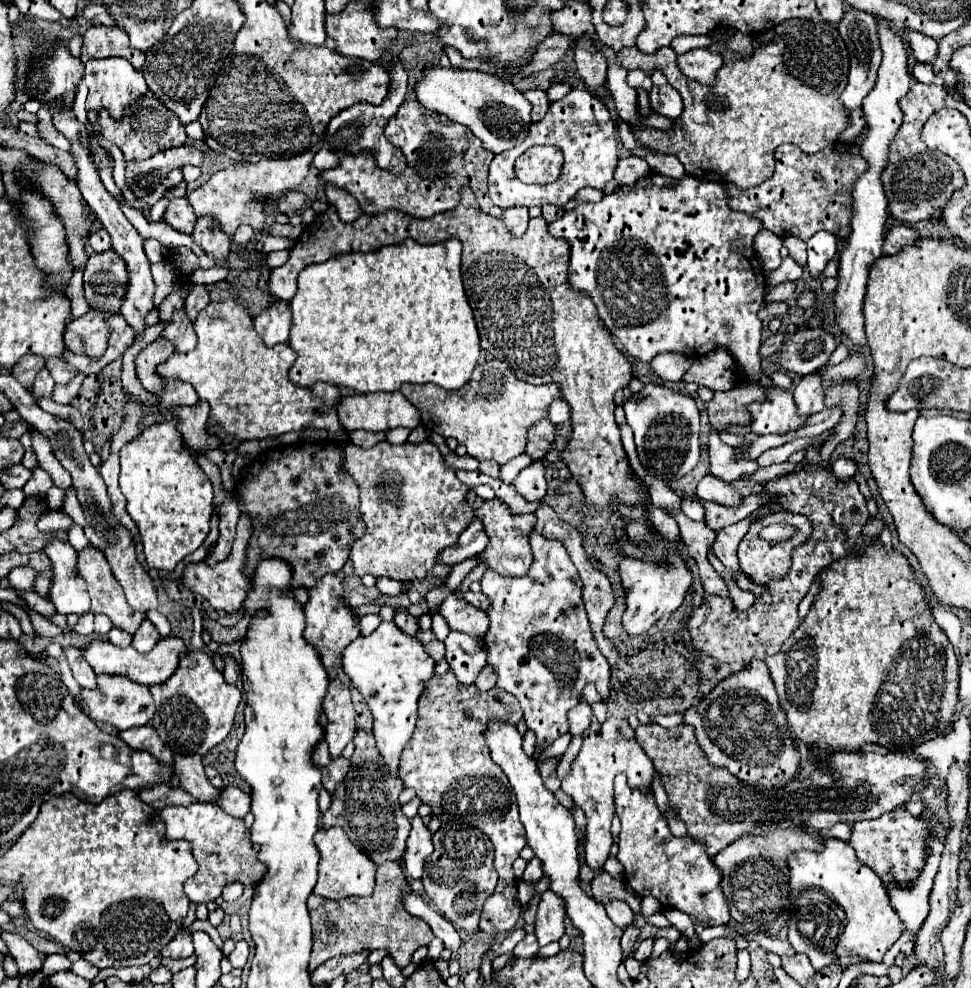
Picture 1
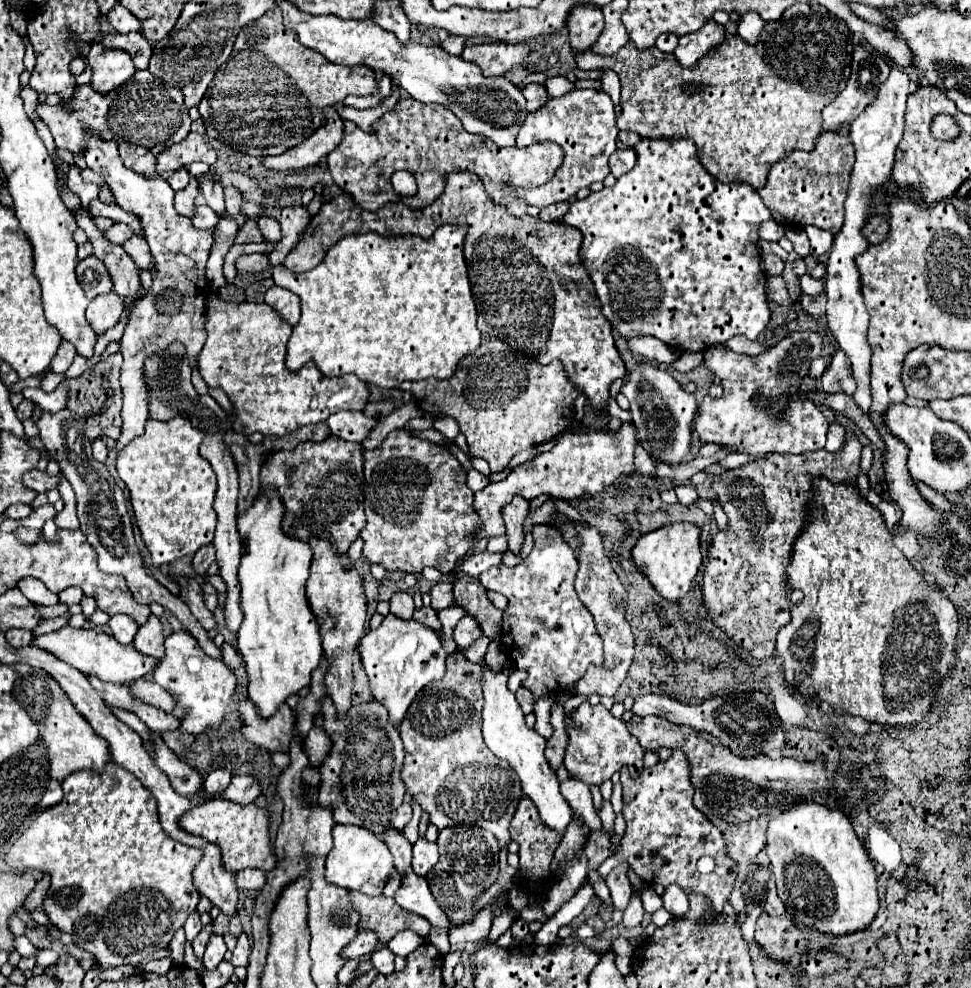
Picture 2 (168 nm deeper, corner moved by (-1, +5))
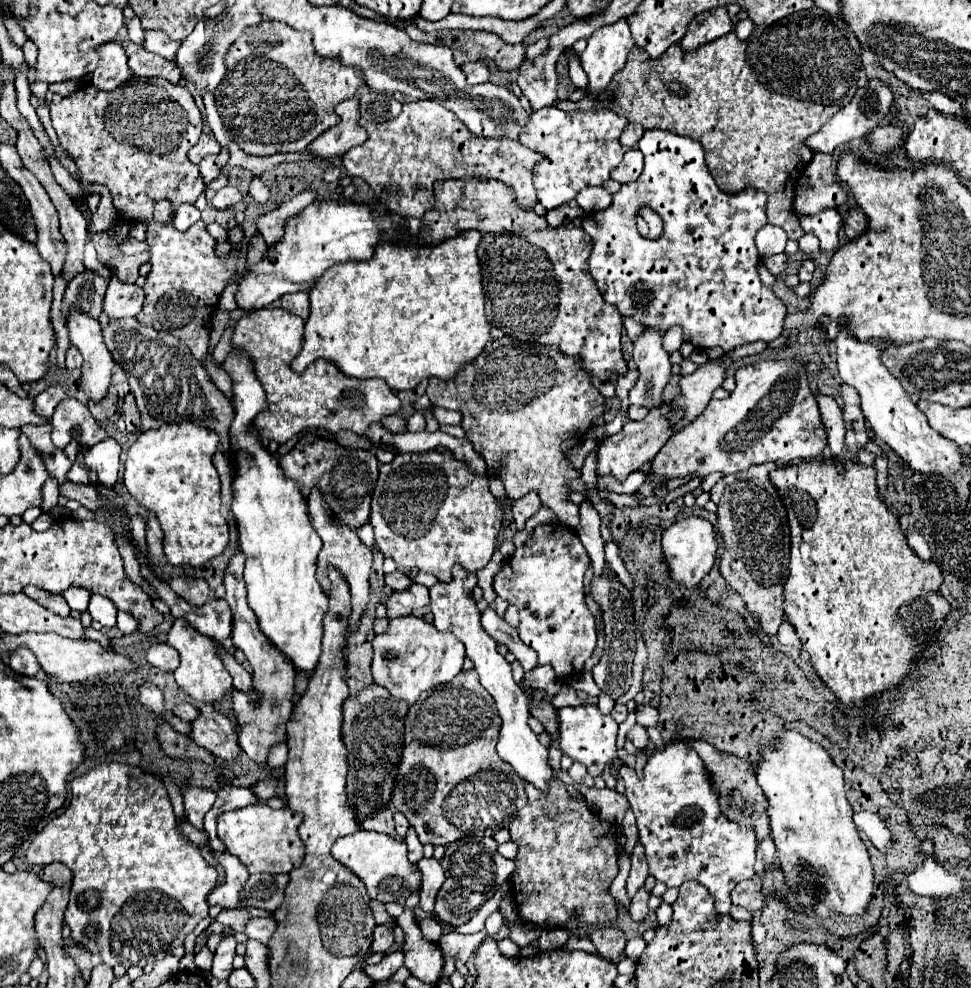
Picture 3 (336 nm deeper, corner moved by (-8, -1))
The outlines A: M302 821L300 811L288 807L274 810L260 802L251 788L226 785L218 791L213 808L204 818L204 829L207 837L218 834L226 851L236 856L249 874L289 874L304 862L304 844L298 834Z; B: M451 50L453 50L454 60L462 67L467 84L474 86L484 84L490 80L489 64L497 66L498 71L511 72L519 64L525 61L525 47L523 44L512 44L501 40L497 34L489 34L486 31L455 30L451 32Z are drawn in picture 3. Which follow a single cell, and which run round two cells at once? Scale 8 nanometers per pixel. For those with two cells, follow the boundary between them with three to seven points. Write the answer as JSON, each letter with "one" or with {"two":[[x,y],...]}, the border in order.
{"A":{"two":[[260,802],[246,805],[239,809],[225,811],[217,818],[215,830],[218,833]]},"B":{"two":[[488,64],[483,60],[476,60],[467,61],[461,66]]}}

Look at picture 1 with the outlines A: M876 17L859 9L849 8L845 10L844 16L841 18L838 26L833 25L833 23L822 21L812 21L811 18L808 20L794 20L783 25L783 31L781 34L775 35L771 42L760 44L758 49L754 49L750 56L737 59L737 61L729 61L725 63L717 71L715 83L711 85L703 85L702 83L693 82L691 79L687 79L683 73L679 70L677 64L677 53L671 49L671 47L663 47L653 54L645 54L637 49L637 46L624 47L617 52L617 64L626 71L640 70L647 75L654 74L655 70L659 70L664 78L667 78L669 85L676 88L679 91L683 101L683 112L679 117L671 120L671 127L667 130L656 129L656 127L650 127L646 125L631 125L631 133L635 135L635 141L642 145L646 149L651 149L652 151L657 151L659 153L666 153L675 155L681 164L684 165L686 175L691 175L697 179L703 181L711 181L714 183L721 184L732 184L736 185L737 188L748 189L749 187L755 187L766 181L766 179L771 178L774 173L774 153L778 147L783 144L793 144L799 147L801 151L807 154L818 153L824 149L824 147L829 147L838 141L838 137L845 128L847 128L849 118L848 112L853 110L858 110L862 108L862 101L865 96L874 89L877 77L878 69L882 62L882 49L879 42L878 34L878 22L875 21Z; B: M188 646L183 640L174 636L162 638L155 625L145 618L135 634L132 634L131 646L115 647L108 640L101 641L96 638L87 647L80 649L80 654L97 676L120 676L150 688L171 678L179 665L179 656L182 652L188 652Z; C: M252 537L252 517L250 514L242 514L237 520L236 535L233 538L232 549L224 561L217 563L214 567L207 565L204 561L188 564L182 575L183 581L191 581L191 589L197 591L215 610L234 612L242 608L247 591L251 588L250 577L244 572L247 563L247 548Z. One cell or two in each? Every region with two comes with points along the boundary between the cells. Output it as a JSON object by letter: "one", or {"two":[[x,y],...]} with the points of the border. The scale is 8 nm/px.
{"A":{"two":[[838,26],[838,33],[849,55],[847,82],[838,97],[842,107],[847,112]]},"B":{"two":[[162,638],[146,653],[139,652],[131,646]]},"C":"one"}

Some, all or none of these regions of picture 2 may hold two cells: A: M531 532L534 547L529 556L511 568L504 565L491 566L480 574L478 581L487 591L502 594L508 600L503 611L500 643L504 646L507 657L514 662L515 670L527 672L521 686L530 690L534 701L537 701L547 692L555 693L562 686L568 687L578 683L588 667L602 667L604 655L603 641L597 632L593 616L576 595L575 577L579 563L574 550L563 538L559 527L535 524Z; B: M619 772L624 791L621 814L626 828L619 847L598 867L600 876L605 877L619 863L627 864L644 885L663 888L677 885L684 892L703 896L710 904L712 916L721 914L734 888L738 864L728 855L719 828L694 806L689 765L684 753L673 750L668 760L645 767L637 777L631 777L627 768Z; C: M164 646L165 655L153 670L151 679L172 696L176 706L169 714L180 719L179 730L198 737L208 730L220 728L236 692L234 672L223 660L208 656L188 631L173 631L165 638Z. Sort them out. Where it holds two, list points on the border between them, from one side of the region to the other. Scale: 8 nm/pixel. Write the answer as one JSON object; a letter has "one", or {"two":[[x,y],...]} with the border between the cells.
{"A":"one","B":"one","C":"one"}

